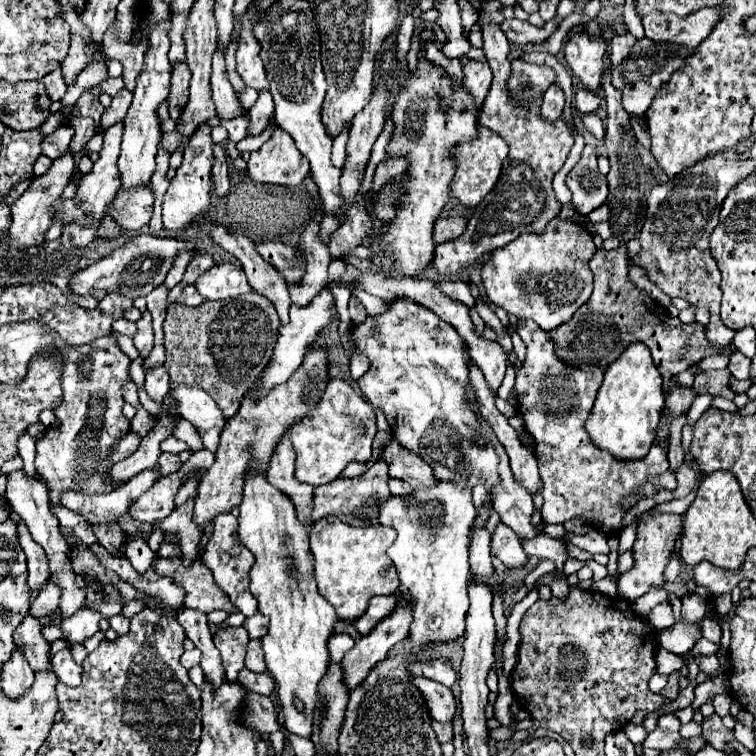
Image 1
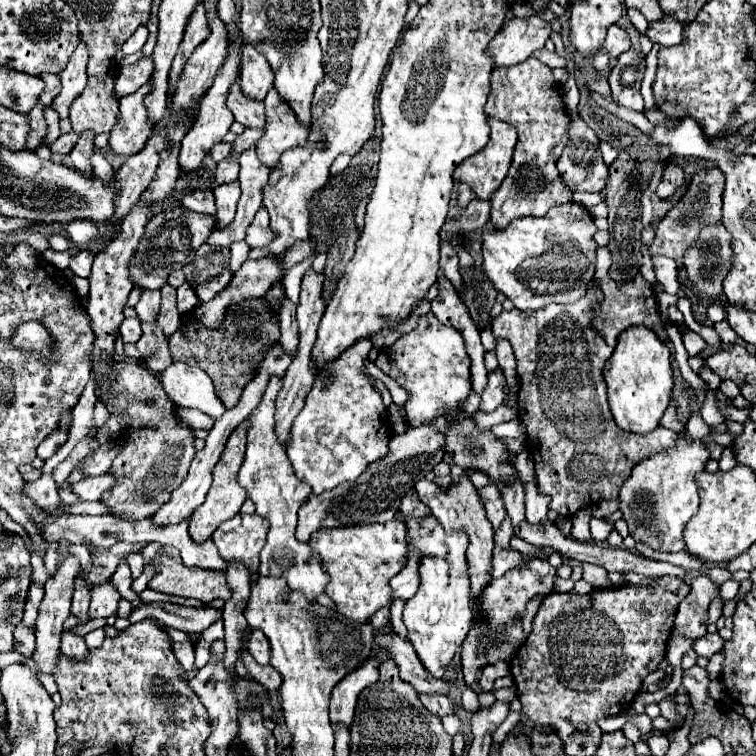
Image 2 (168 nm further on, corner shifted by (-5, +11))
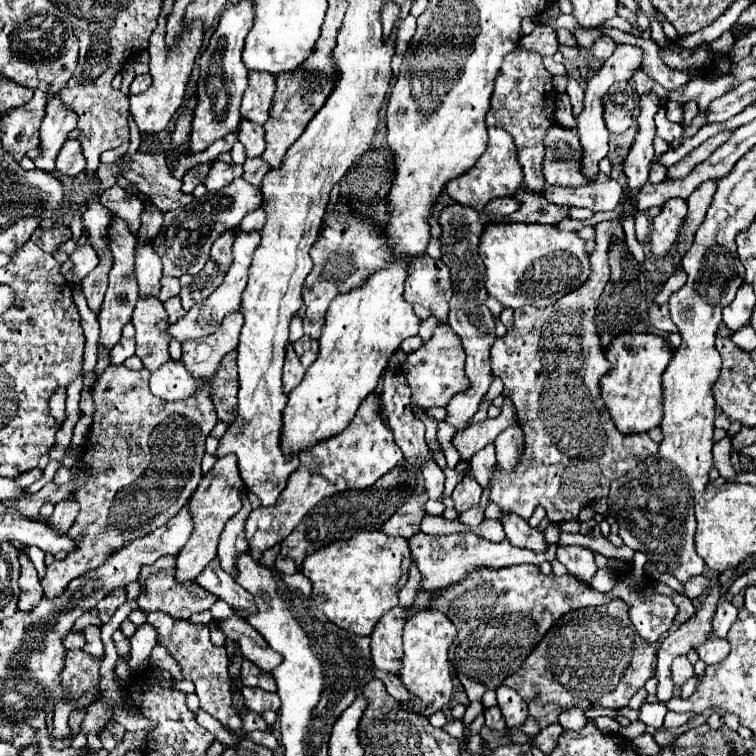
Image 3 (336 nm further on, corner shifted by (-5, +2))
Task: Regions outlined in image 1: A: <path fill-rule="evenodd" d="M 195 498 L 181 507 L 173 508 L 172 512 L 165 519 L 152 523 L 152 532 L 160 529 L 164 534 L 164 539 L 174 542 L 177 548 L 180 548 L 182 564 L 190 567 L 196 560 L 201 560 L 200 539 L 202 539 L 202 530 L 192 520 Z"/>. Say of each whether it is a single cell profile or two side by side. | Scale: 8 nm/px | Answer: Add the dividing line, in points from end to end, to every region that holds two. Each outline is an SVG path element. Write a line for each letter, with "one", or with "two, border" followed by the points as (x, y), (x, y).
A: one

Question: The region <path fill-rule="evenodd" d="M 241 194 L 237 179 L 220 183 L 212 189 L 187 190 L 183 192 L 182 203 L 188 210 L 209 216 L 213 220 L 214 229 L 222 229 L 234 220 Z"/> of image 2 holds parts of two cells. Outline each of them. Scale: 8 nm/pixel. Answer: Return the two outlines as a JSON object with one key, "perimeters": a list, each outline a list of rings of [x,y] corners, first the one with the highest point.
{"perimeters":[[[[239,180],[220,183],[212,188],[212,192],[217,206],[217,218],[219,219],[218,229],[226,228],[234,220],[236,206],[242,194]]],[[[212,189],[187,190],[183,192],[182,203],[188,210],[209,216],[213,220],[214,229],[218,229],[219,219]]]]}

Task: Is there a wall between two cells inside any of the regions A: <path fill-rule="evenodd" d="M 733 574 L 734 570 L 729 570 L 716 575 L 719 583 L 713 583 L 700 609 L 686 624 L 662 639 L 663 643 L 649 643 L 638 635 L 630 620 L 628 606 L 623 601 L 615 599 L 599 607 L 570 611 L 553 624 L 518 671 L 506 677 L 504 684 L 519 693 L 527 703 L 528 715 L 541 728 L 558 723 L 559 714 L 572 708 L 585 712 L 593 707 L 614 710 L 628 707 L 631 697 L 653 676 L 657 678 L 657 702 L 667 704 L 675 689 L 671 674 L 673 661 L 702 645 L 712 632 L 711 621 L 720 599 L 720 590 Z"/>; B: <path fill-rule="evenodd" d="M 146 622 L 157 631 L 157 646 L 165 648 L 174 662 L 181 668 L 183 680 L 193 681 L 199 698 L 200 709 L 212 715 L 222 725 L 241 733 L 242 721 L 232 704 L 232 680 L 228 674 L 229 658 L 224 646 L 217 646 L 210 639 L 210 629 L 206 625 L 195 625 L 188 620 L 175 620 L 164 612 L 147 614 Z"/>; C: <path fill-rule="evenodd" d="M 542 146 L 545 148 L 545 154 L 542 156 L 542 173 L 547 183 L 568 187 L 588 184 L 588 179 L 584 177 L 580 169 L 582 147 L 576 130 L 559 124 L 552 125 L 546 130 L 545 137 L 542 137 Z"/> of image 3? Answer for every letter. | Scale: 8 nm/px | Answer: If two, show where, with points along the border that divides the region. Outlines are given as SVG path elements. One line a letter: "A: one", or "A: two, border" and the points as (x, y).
A: two, border (661, 643), (656, 652), (655, 675)
B: one
C: one

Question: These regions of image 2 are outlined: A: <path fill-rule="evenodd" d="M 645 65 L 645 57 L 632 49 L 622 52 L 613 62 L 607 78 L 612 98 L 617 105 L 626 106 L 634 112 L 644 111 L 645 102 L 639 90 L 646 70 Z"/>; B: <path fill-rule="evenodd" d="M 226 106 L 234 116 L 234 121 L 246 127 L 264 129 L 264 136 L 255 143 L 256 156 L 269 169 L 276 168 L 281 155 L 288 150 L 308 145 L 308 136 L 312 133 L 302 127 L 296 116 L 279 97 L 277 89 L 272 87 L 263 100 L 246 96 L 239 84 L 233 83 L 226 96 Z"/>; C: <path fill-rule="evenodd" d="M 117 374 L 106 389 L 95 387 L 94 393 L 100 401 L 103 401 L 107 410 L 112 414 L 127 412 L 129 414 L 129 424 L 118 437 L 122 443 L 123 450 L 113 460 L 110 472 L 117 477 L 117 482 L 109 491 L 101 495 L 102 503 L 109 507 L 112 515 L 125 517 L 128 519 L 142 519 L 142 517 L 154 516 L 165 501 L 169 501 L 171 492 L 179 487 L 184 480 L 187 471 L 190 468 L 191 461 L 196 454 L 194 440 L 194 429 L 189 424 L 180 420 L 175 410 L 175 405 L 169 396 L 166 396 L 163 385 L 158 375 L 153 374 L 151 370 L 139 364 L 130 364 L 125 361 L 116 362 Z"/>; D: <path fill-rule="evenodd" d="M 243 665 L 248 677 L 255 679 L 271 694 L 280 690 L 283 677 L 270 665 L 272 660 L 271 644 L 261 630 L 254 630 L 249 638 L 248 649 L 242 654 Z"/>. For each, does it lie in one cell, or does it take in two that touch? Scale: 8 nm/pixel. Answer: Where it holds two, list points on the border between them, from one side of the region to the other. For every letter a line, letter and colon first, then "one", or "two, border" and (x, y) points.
A: one
B: two, border (263, 100), (265, 109), (264, 128)
C: one
D: two, border (247, 650), (259, 663), (269, 665)

